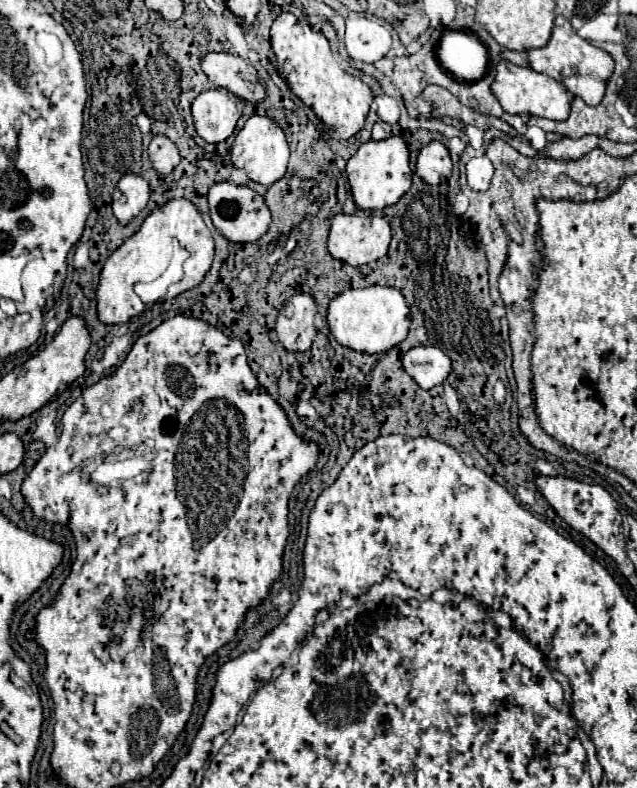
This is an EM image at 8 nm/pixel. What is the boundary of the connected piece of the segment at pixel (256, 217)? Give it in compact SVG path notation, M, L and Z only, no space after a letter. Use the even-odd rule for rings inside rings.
M219 182L219 184L209 188L207 200L209 200L209 214L213 220L213 226L229 242L235 242L235 244L255 242L267 232L267 228L271 224L271 214L269 214L269 208L265 204L263 196L259 196L257 192L253 192L247 186L237 186L231 182Z

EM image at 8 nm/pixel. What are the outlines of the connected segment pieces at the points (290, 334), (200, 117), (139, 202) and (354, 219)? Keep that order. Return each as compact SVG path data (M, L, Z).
M309 294L291 296L279 312L277 318L277 338L289 352L305 352L311 348L311 342L317 334L315 330L315 300Z
M225 88L201 92L193 102L193 120L197 134L211 144L227 140L239 120L237 98Z
M139 174L123 176L113 190L113 202L111 202L113 214L119 220L119 224L125 226L127 222L131 222L147 206L149 194L151 190L143 176Z
M335 214L331 220L331 232L327 240L329 254L349 266L363 266L375 262L387 254L391 242L389 222L381 214Z

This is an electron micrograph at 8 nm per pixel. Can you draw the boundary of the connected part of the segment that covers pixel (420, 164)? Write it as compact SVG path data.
M429 142L419 150L417 156L417 174L427 184L439 184L441 180L447 180L451 176L451 158L449 150L441 142Z

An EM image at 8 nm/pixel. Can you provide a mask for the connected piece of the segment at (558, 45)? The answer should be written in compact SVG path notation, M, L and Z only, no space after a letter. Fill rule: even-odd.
M557 16L555 26L553 26L553 34L551 34L551 40L547 42L547 46L537 48L537 50L529 50L529 66L535 72L543 72L543 74L551 76L553 80L561 82L573 96L581 98L585 104L597 106L603 100L605 86L613 74L615 62L605 50L595 48L587 40L583 40L571 28L571 24L565 16Z

